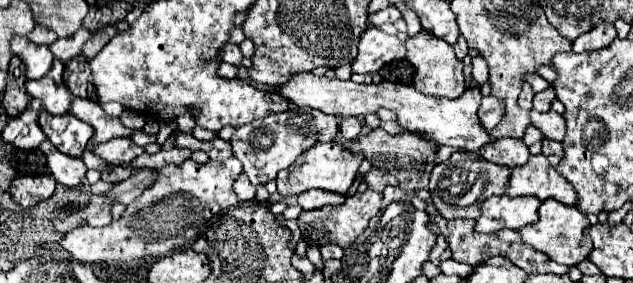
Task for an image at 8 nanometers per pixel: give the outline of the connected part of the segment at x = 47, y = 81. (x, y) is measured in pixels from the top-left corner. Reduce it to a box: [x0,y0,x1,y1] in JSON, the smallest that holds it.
[26,60,72,116]

